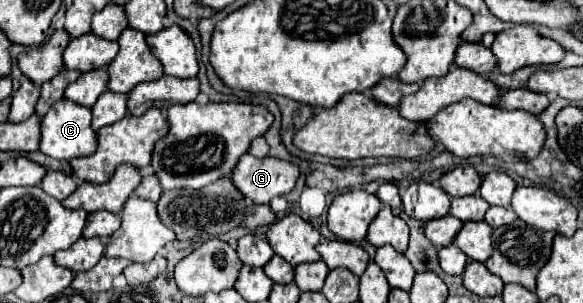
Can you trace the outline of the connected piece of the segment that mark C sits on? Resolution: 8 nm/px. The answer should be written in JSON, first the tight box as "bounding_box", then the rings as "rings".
{"bounding_box":[40,100,98,160],"rings":[[[70,100],[56,102],[42,118],[40,150],[58,160],[72,160],[76,156],[90,156],[98,148],[98,134],[92,130],[92,112],[86,106],[78,106]]]}

